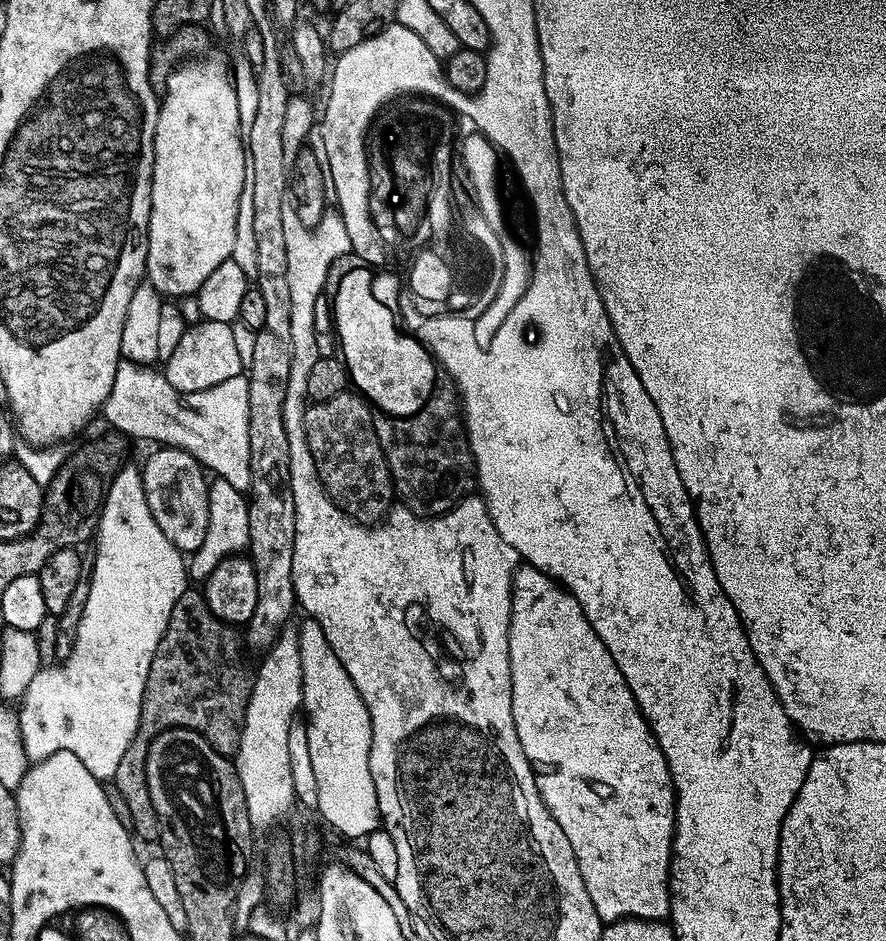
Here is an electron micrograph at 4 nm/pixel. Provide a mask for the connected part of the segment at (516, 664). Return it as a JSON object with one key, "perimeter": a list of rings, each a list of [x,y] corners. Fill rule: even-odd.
{"perimeter":[[[521,563],[512,574],[512,613],[508,628],[508,653],[512,675],[512,709],[514,726],[518,730],[518,742],[528,761],[534,765],[536,785],[542,802],[550,810],[554,822],[562,826],[562,834],[566,834],[566,839],[570,841],[570,850],[574,850],[582,882],[586,882],[586,894],[590,894],[590,902],[594,902],[598,918],[602,922],[625,918],[663,921],[669,915],[668,871],[672,865],[672,833],[676,823],[676,790],[672,786],[668,763],[651,728],[648,727],[646,718],[640,713],[640,707],[630,686],[626,686],[626,678],[622,678],[622,670],[618,670],[618,662],[610,658],[610,650],[606,650],[606,646],[602,646],[602,638],[594,634],[594,626],[590,626],[586,614],[582,614],[580,603],[552,577],[526,563]]]}

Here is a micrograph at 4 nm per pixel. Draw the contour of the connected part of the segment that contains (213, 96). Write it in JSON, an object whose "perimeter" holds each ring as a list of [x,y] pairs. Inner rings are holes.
{"perimeter":[[[229,75],[224,80],[208,80],[208,84],[196,84],[196,80],[166,80],[166,90],[168,93],[163,93],[162,107],[160,113],[156,116],[156,133],[154,134],[154,162],[152,163],[152,209],[150,210],[150,222],[148,223],[148,266],[146,269],[147,283],[153,284],[160,292],[161,297],[177,298],[179,296],[190,295],[197,293],[202,286],[202,282],[206,282],[206,278],[210,278],[210,274],[214,274],[214,270],[218,270],[218,266],[222,266],[222,262],[232,259],[232,251],[238,242],[238,227],[236,228],[236,219],[240,216],[240,195],[245,195],[246,192],[246,140],[242,135],[242,117],[239,114],[239,100],[236,97],[236,90],[233,84],[233,79]]]}

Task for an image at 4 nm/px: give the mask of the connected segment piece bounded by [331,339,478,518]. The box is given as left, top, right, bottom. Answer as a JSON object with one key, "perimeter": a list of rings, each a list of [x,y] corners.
{"perimeter":[[[333,339],[331,343],[331,351],[345,367],[345,374],[348,376],[347,391],[360,398],[369,408],[373,428],[392,476],[395,495],[399,499],[401,496],[404,499],[401,500],[403,507],[409,508],[416,516],[443,516],[478,484],[476,464],[472,461],[472,450],[468,446],[462,419],[462,405],[452,376],[444,376],[444,372],[440,372],[440,368],[432,364],[432,357],[427,356],[432,367],[431,390],[426,390],[420,407],[413,408],[410,412],[392,412],[391,409],[384,408],[383,404],[376,408],[379,401],[369,400],[367,392],[356,381],[356,375],[352,374],[342,341]]]}

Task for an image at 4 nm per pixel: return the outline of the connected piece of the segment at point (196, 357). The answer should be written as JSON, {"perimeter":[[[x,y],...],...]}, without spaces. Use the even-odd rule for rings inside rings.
{"perimeter":[[[201,320],[189,325],[172,356],[165,361],[167,381],[182,393],[194,393],[239,376],[244,370],[244,357],[240,354],[238,340],[232,324]]]}

